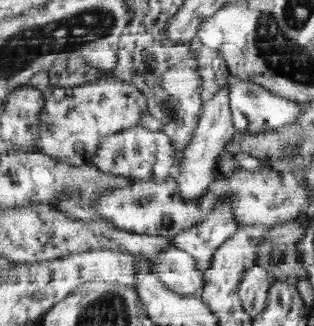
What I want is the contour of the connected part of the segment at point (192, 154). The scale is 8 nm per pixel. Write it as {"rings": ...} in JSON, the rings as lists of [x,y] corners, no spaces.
{"rings":[[[232,82],[219,91],[211,100],[204,102],[203,112],[200,117],[200,126],[196,129],[189,147],[185,149],[184,161],[180,163],[180,174],[174,178],[180,184],[181,195],[186,201],[200,201],[208,192],[209,186],[214,182],[214,167],[218,163],[225,145],[235,135],[235,124],[233,121],[232,107],[230,106],[230,95],[232,93]]]}

